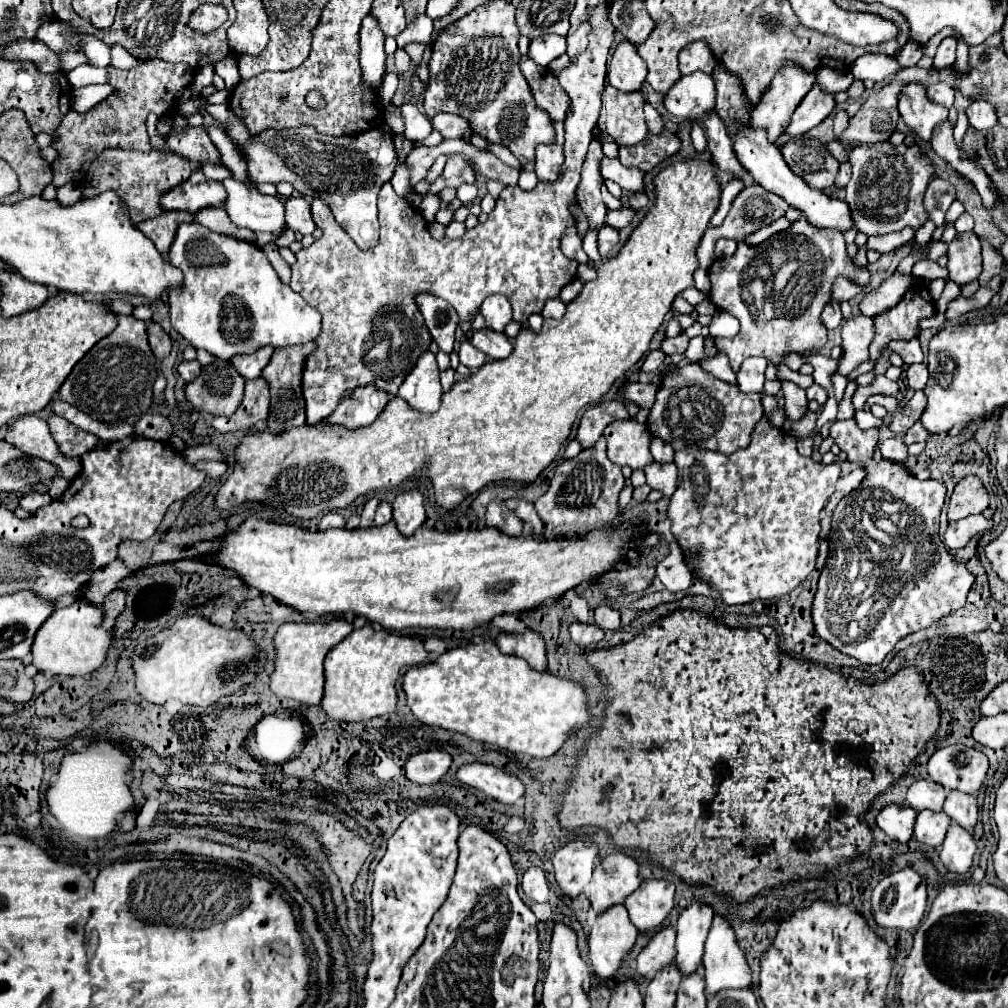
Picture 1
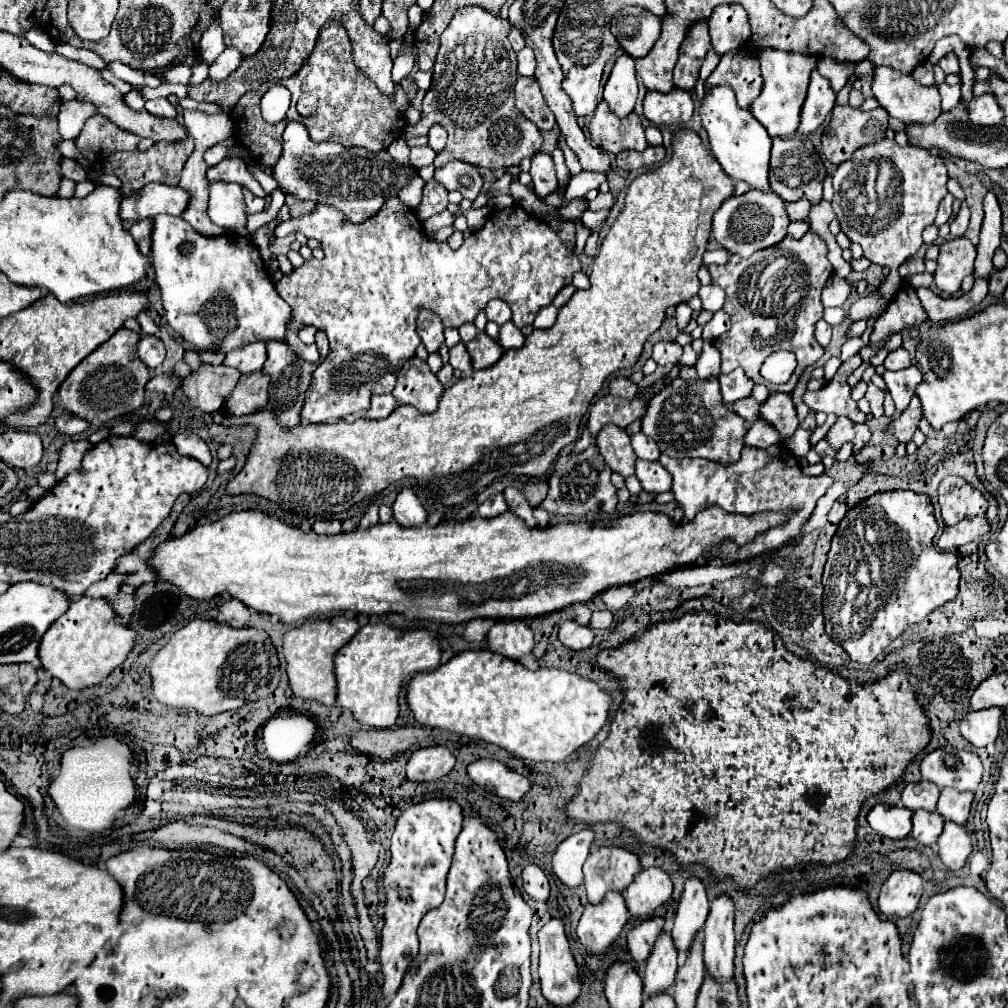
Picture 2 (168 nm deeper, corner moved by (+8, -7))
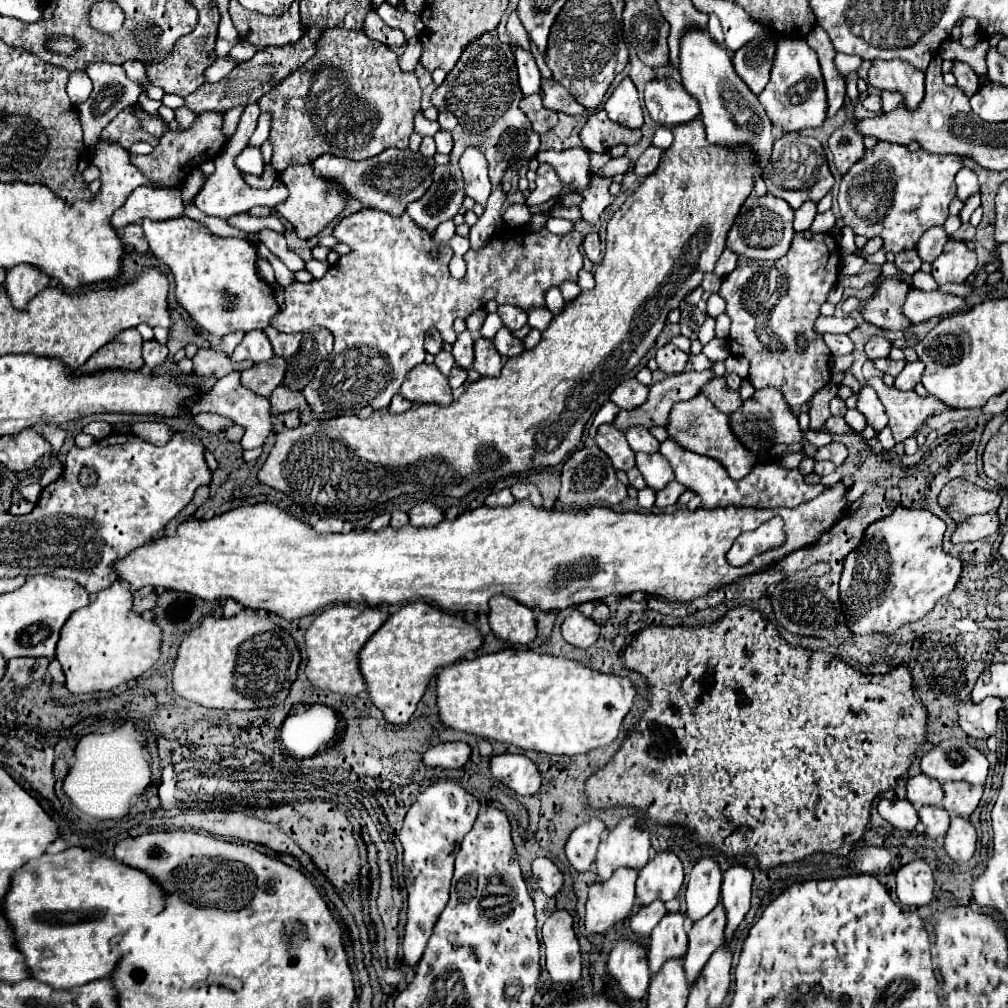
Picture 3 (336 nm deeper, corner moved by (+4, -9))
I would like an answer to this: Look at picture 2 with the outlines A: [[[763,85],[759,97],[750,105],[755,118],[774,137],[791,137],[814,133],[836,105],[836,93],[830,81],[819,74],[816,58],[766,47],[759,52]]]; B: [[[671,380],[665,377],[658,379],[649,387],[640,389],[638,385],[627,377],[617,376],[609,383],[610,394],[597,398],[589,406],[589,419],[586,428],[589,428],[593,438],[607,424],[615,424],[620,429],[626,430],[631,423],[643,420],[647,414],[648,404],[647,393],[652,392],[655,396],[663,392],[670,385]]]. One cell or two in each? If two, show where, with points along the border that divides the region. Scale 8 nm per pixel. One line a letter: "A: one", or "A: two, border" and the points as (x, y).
A: two, border (815, 67), (809, 76), (806, 97), (801, 107), (800, 120), (795, 131), (796, 134)
B: two, border (640, 392), (629, 399), (610, 394)

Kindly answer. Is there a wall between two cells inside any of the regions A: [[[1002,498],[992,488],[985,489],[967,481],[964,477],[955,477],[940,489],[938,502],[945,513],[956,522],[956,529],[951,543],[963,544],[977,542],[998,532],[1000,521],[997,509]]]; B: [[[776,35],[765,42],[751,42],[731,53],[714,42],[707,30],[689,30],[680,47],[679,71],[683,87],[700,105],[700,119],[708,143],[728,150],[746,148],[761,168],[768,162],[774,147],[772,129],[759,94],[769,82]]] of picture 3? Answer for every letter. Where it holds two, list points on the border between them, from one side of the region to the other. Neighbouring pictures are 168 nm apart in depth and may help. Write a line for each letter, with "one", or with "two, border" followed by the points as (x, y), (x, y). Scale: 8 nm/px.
A: two, border (995, 512), (973, 514), (956, 524)
B: two, border (731, 53), (731, 64), (734, 72), (757, 96)

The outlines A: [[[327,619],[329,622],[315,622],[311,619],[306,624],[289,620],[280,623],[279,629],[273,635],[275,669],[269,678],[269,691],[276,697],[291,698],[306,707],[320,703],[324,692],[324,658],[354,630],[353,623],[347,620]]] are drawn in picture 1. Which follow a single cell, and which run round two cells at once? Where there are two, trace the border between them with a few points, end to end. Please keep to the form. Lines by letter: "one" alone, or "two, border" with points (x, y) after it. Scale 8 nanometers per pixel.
A: one

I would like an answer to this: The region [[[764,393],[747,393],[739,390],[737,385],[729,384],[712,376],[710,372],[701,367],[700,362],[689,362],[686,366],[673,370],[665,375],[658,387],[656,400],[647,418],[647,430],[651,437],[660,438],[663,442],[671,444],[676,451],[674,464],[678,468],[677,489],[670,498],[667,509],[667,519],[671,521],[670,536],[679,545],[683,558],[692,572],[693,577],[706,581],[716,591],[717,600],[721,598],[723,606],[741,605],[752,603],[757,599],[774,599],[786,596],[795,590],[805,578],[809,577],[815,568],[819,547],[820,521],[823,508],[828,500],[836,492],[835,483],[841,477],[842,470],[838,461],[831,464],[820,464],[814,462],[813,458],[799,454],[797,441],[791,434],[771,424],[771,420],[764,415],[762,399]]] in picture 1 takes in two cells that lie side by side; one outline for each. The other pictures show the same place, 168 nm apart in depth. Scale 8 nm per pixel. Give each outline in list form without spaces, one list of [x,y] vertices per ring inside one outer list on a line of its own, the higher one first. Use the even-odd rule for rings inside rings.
[[[689,362],[679,370],[669,372],[661,380],[656,400],[649,412],[649,418],[647,418],[647,430],[651,433],[651,437],[668,442],[675,451],[691,446],[691,448],[702,448],[730,455],[748,446],[753,428],[764,415],[763,396],[764,393],[747,393],[739,390],[737,385],[715,378],[710,372],[706,372],[706,369],[701,367],[700,362]]]
[[[762,415],[759,422],[753,428],[750,435],[748,446],[737,450],[730,455],[721,454],[720,452],[709,451],[702,448],[691,448],[688,446],[683,450],[676,451],[674,455],[674,464],[678,468],[677,489],[670,498],[667,509],[667,519],[671,521],[670,536],[672,540],[679,545],[683,558],[692,572],[693,577],[706,581],[716,591],[717,600],[721,598],[723,606],[741,605],[752,603],[757,599],[774,599],[786,596],[795,590],[805,578],[809,577],[815,568],[819,547],[820,521],[822,519],[823,508],[828,504],[828,500],[836,492],[835,483],[841,477],[842,470],[838,461],[831,464],[820,464],[814,462],[813,458],[799,454],[797,450],[797,441],[791,434],[777,428],[771,424],[767,416]]]

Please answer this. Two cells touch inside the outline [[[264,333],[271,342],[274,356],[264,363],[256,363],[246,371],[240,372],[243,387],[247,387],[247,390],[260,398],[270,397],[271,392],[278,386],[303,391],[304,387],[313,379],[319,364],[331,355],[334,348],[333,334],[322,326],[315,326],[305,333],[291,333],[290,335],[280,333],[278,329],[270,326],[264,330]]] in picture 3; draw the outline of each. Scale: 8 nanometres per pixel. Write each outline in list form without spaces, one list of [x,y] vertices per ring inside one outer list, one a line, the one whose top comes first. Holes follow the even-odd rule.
[[[273,326],[264,330],[269,342],[271,342],[274,356],[283,357],[286,360],[286,371],[283,382],[280,386],[290,390],[304,390],[304,387],[311,382],[317,371],[319,364],[331,355],[334,348],[334,337],[331,331],[322,326],[315,326],[305,333],[287,333],[279,332]]]
[[[273,356],[264,363],[256,363],[246,371],[240,372],[243,387],[260,396],[268,398],[275,388],[283,382],[286,371],[286,360],[283,357]]]

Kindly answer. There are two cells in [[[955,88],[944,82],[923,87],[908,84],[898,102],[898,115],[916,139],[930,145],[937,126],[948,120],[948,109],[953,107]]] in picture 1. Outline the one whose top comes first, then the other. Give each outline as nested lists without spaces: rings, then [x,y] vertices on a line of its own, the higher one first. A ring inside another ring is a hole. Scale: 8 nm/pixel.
[[[944,82],[933,84],[933,86],[926,87],[927,97],[932,103],[942,105],[947,109],[953,107],[955,98],[955,88],[949,86]]]
[[[908,84],[898,102],[899,117],[924,145],[930,145],[936,127],[948,120],[948,109],[932,103],[927,96],[926,87]]]

